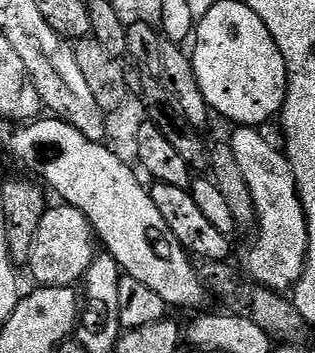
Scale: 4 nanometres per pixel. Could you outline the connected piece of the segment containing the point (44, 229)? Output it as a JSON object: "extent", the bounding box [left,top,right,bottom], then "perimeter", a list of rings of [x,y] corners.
{"extent":[25,205,97,287],"perimeter":[[[66,205],[58,206],[48,206],[47,212],[41,217],[37,237],[33,237],[33,249],[29,249],[29,261],[25,264],[26,270],[31,270],[32,277],[36,279],[34,282],[41,287],[75,287],[97,254],[97,236],[85,213]]]}

